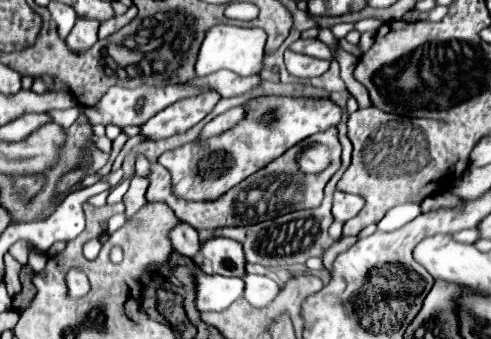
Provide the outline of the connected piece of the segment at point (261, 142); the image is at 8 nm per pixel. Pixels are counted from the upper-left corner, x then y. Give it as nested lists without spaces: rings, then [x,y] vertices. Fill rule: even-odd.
[[[260,97],[250,101],[248,117],[216,139],[206,143],[194,141],[158,157],[158,163],[172,175],[172,193],[188,201],[214,201],[224,191],[244,181],[248,175],[278,159],[286,149],[302,139],[336,127],[342,109],[330,99],[292,99],[292,97]]]

